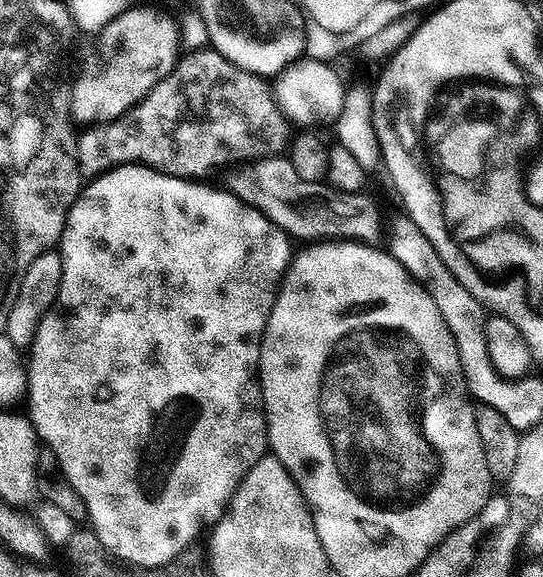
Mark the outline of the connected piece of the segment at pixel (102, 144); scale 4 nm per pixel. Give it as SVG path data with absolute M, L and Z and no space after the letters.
M203 47L179 56L174 69L121 117L83 128L76 141L76 152L78 169L86 179L120 165L147 165L173 177L206 179L213 169L225 165L237 166L285 154L291 136L292 125L278 105L271 82L257 73L238 69L236 63L224 59L214 48Z

